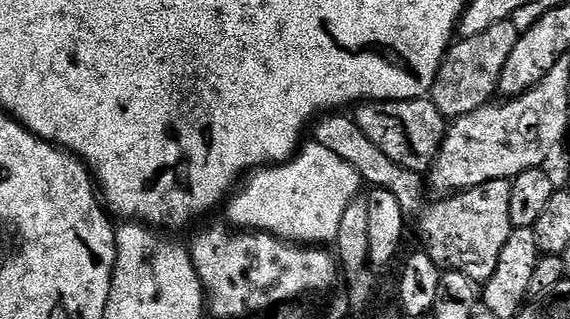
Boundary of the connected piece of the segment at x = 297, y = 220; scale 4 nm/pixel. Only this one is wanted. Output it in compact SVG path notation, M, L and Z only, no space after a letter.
M314 144L307 145L304 145L290 160L260 168L242 183L243 194L236 193L225 206L228 218L226 221L234 229L259 230L263 233L277 235L287 242L297 242L306 246L325 242L334 243L345 210L352 200L360 195L363 181L355 168L343 162L341 156L333 156L329 148L321 148Z

